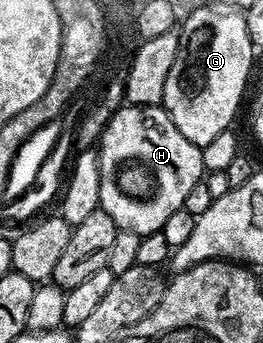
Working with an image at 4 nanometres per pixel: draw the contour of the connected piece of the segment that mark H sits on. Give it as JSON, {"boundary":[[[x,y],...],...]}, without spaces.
{"boundary":[[[122,106],[104,127],[98,141],[100,157],[100,207],[114,218],[121,232],[149,236],[163,229],[164,224],[182,211],[186,196],[202,180],[200,149],[196,148],[170,122],[160,106]]]}

